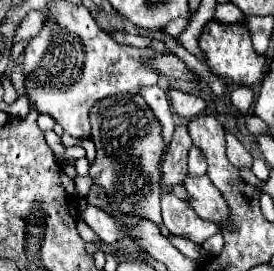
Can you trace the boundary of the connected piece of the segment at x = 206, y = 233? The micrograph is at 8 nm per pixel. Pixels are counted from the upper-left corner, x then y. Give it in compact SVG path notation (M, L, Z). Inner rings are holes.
M162 192L162 218L164 218L164 226L174 236L182 236L198 244L202 244L206 238L218 232L218 226L214 222L202 220L190 208L190 204L182 202L172 192Z

